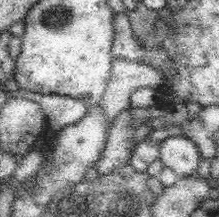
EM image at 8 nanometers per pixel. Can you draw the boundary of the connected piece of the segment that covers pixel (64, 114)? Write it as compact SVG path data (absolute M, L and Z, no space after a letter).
M29 94L29 96L42 106L45 122L48 122L53 131L79 122L89 108L83 100L70 96L60 94Z

